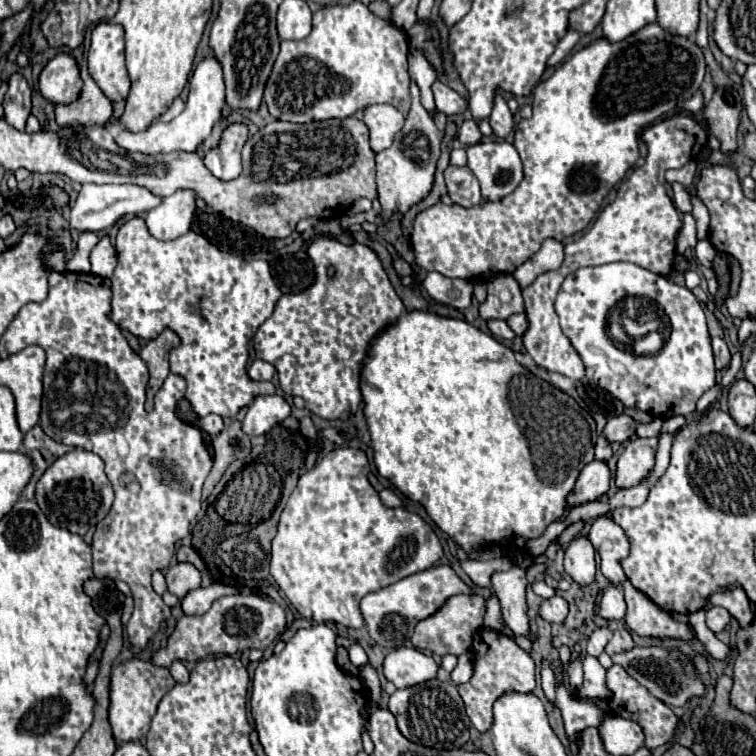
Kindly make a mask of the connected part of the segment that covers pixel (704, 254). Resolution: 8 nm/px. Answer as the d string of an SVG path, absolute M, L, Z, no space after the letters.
M708 238L698 240L698 244L694 246L694 252L696 252L696 258L698 258L698 262L700 262L702 266L712 268L712 258L716 256L716 250L714 250L714 246L710 244Z

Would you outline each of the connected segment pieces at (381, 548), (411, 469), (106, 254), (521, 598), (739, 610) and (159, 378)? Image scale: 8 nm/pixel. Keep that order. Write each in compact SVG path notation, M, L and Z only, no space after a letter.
M332 450L310 472L300 476L298 488L282 510L278 534L272 540L270 574L296 610L312 622L338 622L362 628L364 618L358 608L362 596L434 566L444 554L436 532L418 514L404 508L388 508L380 502L378 492L368 482L368 472L368 458L362 450Z
M428 310L404 312L398 320L388 324L370 342L370 350L362 366L360 392L362 392L362 402L364 402L364 416L366 416L370 438L372 438L374 462L376 462L380 476L390 480L404 496L420 502L428 510L432 520L438 524L438 528L444 530L458 546L466 550L480 542L508 538L510 534L516 534L520 538L538 538L552 522L564 516L568 492L572 492L580 470L588 462L594 460L594 444L596 444L598 434L596 434L596 424L592 416L586 410L580 410L574 398L554 388L552 384L544 382L542 378L534 376L530 370L522 368L516 362L514 352L510 348L502 346L490 334L468 324L466 320L444 318Z
M104 236L90 252L90 264L92 264L92 274L102 276L102 278L112 276L116 268L116 250L112 248L108 236Z
M512 566L508 572L494 572L490 590L500 602L504 622L512 628L520 648L530 652L530 622L526 614L526 570Z
M740 586L712 594L712 598L708 598L708 602L706 602L704 608L708 610L708 608L714 608L714 606L726 608L738 620L740 628L750 626L750 622L754 618L754 614L750 612L750 600L748 600L746 592Z
M164 330L156 340L150 340L142 350L140 358L146 362L150 370L150 382L146 388L146 410L152 412L154 396L160 390L162 382L166 380L170 366L168 366L168 352L180 344L180 338L172 330Z

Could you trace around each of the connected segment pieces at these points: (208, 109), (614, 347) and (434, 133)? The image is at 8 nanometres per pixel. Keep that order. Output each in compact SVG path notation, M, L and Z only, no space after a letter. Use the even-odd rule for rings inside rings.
M214 56L204 58L190 80L190 92L186 108L180 116L172 118L170 122L156 122L146 132L128 132L122 130L116 134L116 142L130 150L130 152L142 152L142 154L160 154L160 152L196 152L198 146L210 136L212 126L220 118L220 110L224 106L224 78L222 78L222 66Z
M610 262L592 268L580 268L568 274L560 286L554 306L560 318L562 332L572 342L584 366L594 370L594 382L628 408L642 410L658 418L670 418L676 414L688 416L696 412L696 402L700 400L700 396L716 384L714 354L706 326L706 316L698 298L686 286L678 286L672 280L632 262ZM620 328L624 328L624 334L628 334L626 340L630 344L622 344ZM652 328L662 332L662 348L656 354L634 354L632 340L638 340L648 332L654 332Z
M412 82L412 108L406 116L404 128L396 134L392 146L380 154L376 154L376 182L378 182L378 198L382 204L382 214L390 216L394 212L406 212L410 206L420 202L430 190L434 182L436 162L440 156L440 132L430 116L430 112L420 104L418 86Z

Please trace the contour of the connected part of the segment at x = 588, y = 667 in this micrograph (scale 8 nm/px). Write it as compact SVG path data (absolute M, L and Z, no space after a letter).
M584 656L584 686L578 692L584 698L606 698L608 696L608 688L606 688L606 680L604 680L604 668L600 666L598 658L594 656Z

